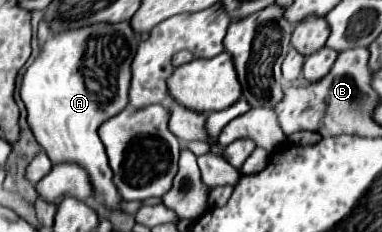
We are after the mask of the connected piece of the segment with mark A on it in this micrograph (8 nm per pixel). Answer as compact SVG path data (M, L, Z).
M97 23L91 27L83 27L79 31L65 31L53 35L41 49L39 59L27 69L23 85L21 85L21 99L29 111L27 121L37 139L43 147L47 157L53 165L59 163L75 163L79 167L87 167L87 175L95 195L101 195L101 203L107 209L121 209L121 195L113 183L113 171L107 163L105 147L97 135L97 129L117 113L121 113L129 103L129 83L131 83L131 61L135 57L137 43L135 31L129 23Z

